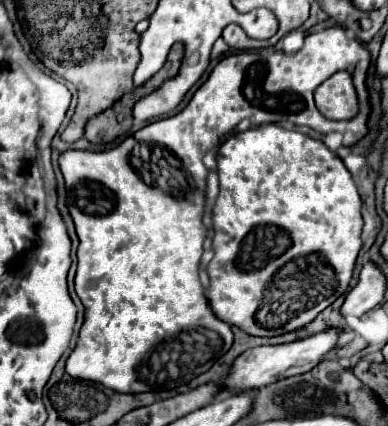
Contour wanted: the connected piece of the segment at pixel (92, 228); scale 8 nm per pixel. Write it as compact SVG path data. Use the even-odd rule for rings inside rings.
M341 26L309 34L297 54L233 54L223 58L213 68L211 76L199 86L199 90L179 114L137 130L113 150L67 150L59 156L59 166L67 186L69 212L79 234L75 292L85 306L85 322L79 332L79 346L67 360L67 374L99 382L115 392L127 394L173 390L207 372L231 348L233 330L227 322L215 316L199 280L199 260L203 256L203 242L207 236L207 228L203 224L207 198L207 168L203 164L203 156L211 148L219 146L221 136L231 132L245 118L249 118L253 124L279 124L285 116L285 122L295 126L309 126L321 134L341 132L345 136L345 146L357 144L369 132L367 122L371 104L365 84L369 64L369 50L365 50L355 40L355 36ZM339 70L347 70L353 76L363 112L363 124L329 122L313 104L315 88Z

